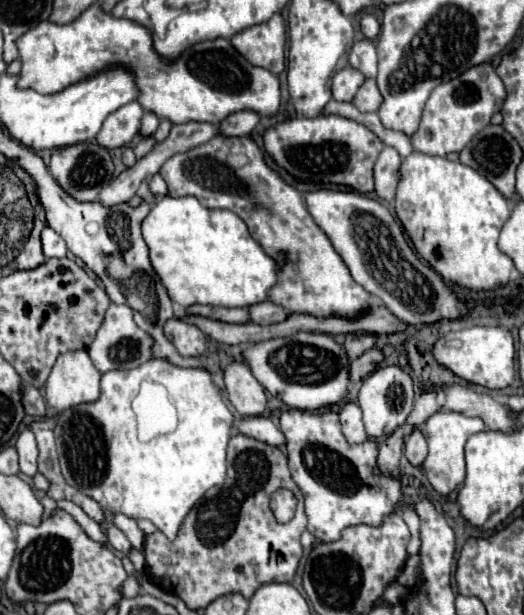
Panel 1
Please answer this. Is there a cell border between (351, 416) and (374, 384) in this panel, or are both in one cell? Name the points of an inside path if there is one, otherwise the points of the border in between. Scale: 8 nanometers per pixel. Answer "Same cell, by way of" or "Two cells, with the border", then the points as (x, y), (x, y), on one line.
Two cells, with the border (355, 399), (357, 403), (360, 405), (361, 411), (363, 412), (365, 431), (368, 433), (369, 438)

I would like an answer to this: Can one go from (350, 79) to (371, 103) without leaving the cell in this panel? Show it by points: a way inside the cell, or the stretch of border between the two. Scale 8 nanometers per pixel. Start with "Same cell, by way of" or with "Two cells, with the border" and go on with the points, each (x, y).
Two cells, with the border (351, 102), (354, 99), (354, 96), (356, 96), (356, 94), (358, 93), (360, 86), (367, 79)

